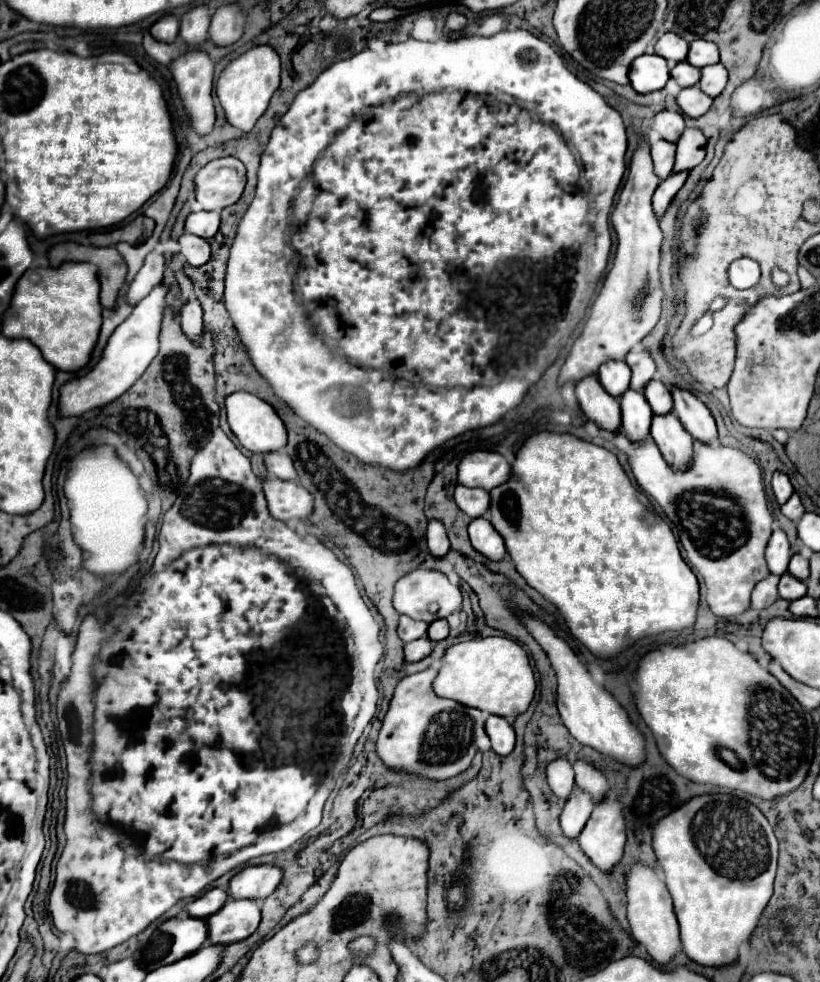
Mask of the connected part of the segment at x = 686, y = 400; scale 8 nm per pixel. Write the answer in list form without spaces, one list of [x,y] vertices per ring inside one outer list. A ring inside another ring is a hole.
[[[671,387],[673,395],[673,411],[685,425],[685,429],[693,435],[693,439],[709,443],[717,439],[717,427],[707,405],[695,397],[689,389]]]

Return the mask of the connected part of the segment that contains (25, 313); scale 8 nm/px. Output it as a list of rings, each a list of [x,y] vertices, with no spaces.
[[[63,263],[61,267],[31,267],[15,285],[11,303],[1,317],[5,337],[27,339],[39,347],[55,369],[77,371],[89,363],[101,327],[97,267],[93,263]]]

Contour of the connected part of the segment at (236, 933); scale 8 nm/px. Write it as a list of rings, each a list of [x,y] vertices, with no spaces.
[[[253,899],[227,901],[217,913],[207,917],[207,937],[211,945],[231,945],[247,939],[261,921],[261,905]]]

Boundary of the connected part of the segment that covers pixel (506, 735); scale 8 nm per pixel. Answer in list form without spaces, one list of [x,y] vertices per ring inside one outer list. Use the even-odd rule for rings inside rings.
[[[489,715],[489,719],[485,721],[485,731],[493,743],[493,751],[497,755],[509,755],[515,747],[515,731],[509,725],[507,719],[497,717],[497,715]]]

